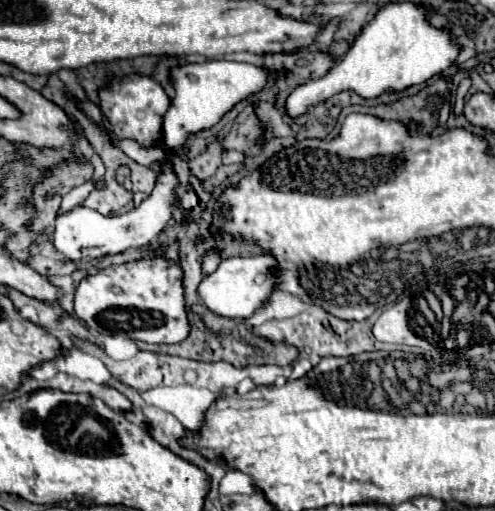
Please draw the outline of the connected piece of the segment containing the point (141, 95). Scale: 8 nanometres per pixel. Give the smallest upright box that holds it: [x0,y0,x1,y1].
[99,74,171,148]

